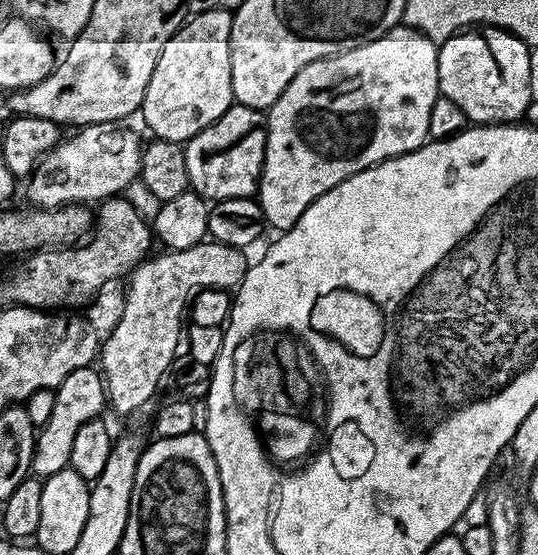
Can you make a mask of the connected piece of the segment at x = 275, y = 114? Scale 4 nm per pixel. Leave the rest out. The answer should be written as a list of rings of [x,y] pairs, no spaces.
[[[400,23],[381,39],[373,39],[353,51],[309,63],[281,91],[281,99],[266,110],[267,142],[263,173],[259,176],[257,200],[263,220],[275,231],[286,231],[325,191],[333,191],[337,183],[345,183],[353,175],[369,167],[419,149],[428,140],[429,115],[433,103],[440,97],[437,75],[436,42],[419,30]]]

